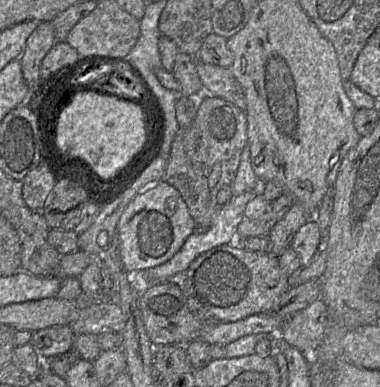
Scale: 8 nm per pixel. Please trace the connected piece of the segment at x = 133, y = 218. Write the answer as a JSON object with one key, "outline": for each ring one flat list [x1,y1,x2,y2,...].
{"outline":[[160,180,139,191,123,211,117,224,121,265,129,274,168,261,195,232,195,223,180,193]]}

